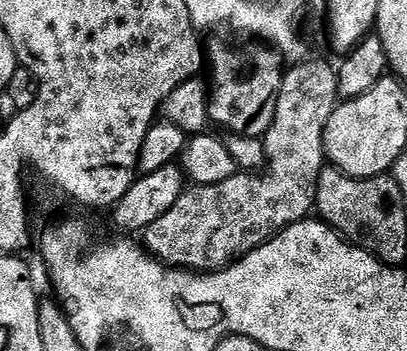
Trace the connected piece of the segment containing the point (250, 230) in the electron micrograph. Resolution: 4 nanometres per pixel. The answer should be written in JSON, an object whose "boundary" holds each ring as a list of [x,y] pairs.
{"boundary":[[[307,127],[307,135],[295,135],[295,131],[287,131],[287,135],[277,136],[277,149],[273,164],[268,170],[269,175],[263,173],[254,178],[249,173],[236,173],[231,179],[221,181],[220,184],[188,186],[177,205],[173,205],[169,213],[161,213],[161,217],[157,217],[157,221],[153,221],[153,225],[149,225],[146,231],[142,232],[142,242],[150,254],[169,267],[182,267],[200,273],[218,271],[219,268],[240,259],[242,255],[248,255],[279,231],[284,231],[291,223],[300,223],[308,218],[315,207],[317,181],[324,166],[325,156],[323,142],[319,139],[319,127]]]}

